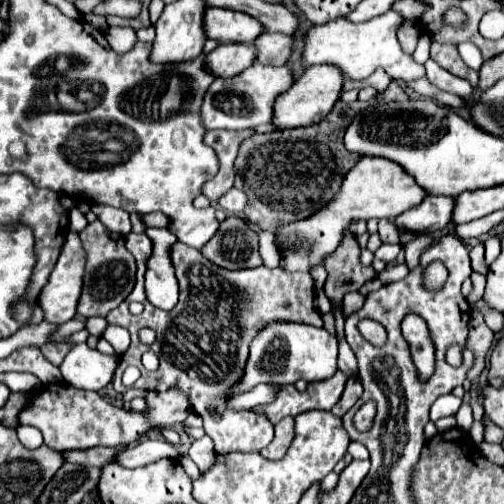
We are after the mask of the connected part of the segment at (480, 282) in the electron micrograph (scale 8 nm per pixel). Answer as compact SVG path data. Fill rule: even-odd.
M473 271L470 278L473 282L473 290L471 291L471 294L467 296L467 301L470 306L473 307L484 295L486 277Z

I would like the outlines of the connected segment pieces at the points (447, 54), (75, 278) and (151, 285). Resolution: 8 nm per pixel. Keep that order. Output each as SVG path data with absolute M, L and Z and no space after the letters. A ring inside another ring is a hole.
M431 44L431 58L456 76L465 76L472 86L479 84L479 72L467 68L455 44Z
M69 232L61 256L37 298L45 322L61 324L75 316L81 290L83 262L85 262L85 252L81 248L79 236L77 232Z
M147 228L145 234L153 242L153 256L145 274L147 300L153 306L169 312L179 298L179 286L169 258L169 248L173 242L177 242L177 238L167 228Z

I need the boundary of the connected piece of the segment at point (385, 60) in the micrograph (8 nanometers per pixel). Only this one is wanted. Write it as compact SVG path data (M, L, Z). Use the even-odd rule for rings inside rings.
M389 10L381 16L375 16L367 22L347 22L345 18L335 18L321 26L311 26L305 32L305 50L301 54L303 68L317 66L317 64L331 64L337 66L343 74L343 78L349 80L363 80L373 74L375 68L383 68L393 80L405 80L413 82L425 76L425 68L413 62L411 56L403 54L399 42L397 42L397 28L401 26L403 18L401 14Z

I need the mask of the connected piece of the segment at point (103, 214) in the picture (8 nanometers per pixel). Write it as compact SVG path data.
M93 204L91 210L95 212L95 216L99 218L99 222L113 232L119 234L129 234L131 232L131 222L129 222L129 214L125 210L113 208L113 206L105 206L105 204Z

